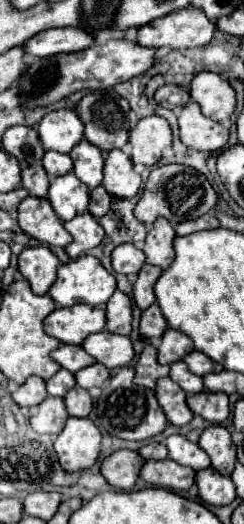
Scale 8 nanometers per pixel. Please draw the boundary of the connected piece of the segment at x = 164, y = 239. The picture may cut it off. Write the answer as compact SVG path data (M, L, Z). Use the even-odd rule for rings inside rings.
M159 217L145 239L145 255L147 255L147 263L151 265L159 265L161 269L167 269L173 263L175 257L175 249L173 249L173 239L175 239L175 229L169 221L165 221L163 217Z

